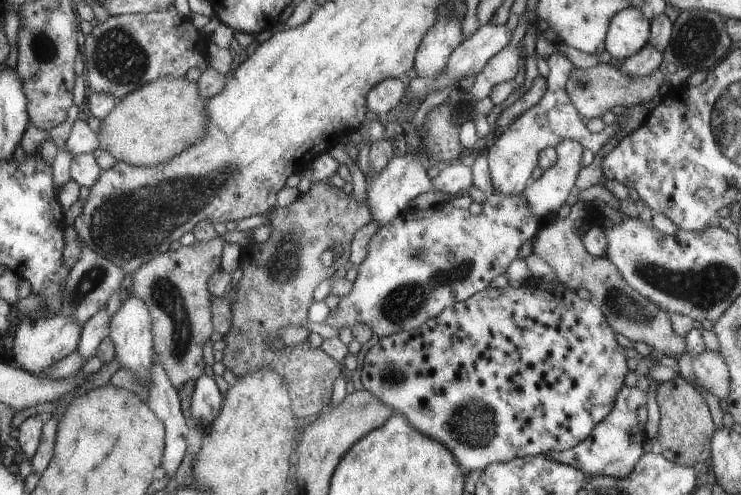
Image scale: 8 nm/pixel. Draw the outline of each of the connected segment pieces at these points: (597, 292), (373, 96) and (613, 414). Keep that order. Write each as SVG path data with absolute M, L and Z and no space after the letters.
M576 201L570 206L565 218L556 218L534 235L531 240L531 253L541 258L554 271L557 281L564 284L565 288L588 290L592 300L605 308L605 316L609 316L609 328L619 336L625 336L631 342L645 342L649 348L653 348L657 359L683 354L685 339L673 332L669 314L665 314L659 306L633 290L609 259L589 256L589 253L585 252L580 237L573 232L573 224L575 220L584 219L591 212L590 203Z
M400 77L385 78L368 91L367 110L384 116L400 102L403 92L405 86Z
M623 386L617 392L616 400L613 400L612 410L600 423L597 423L587 438L581 440L567 450L559 452L545 452L549 460L559 462L559 464L569 464L588 476L613 476L613 478L625 478L633 471L633 466L643 455L643 440L645 436L645 420L647 420L647 408L645 408L645 398L647 394L637 388L637 386Z

